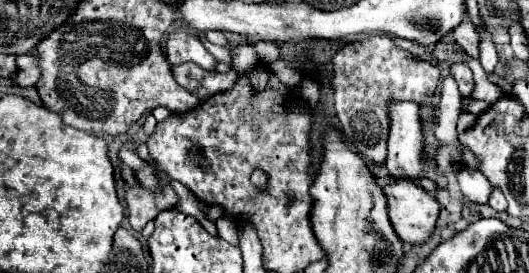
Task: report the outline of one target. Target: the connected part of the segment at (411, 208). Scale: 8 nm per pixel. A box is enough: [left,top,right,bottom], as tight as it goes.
[385,180,441,244]

